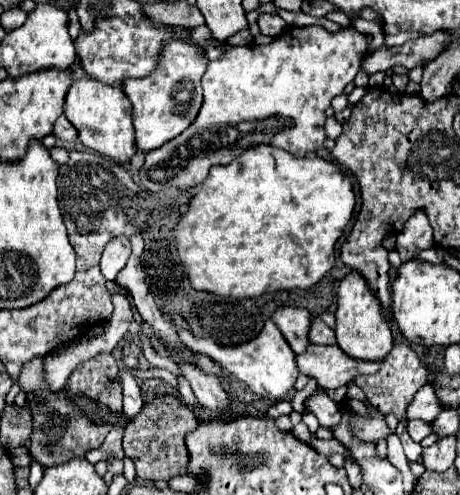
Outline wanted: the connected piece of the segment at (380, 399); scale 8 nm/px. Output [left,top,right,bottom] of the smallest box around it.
[356,344,428,420]

